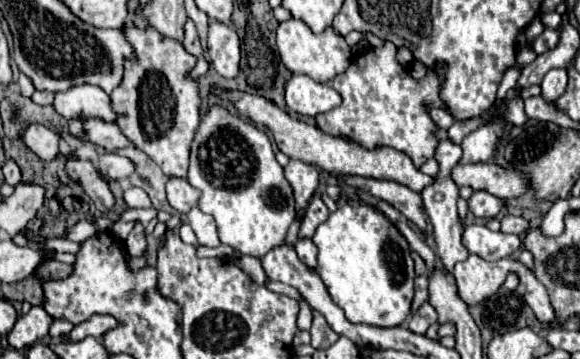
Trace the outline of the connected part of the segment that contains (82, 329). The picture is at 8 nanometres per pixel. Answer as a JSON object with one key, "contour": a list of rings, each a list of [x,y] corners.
{"contour":[[[92,316],[90,320],[74,326],[74,330],[70,332],[70,340],[80,342],[86,336],[94,336],[96,340],[100,340],[104,336],[104,332],[108,332],[112,328],[116,328],[116,318],[112,318],[112,316]]]}

